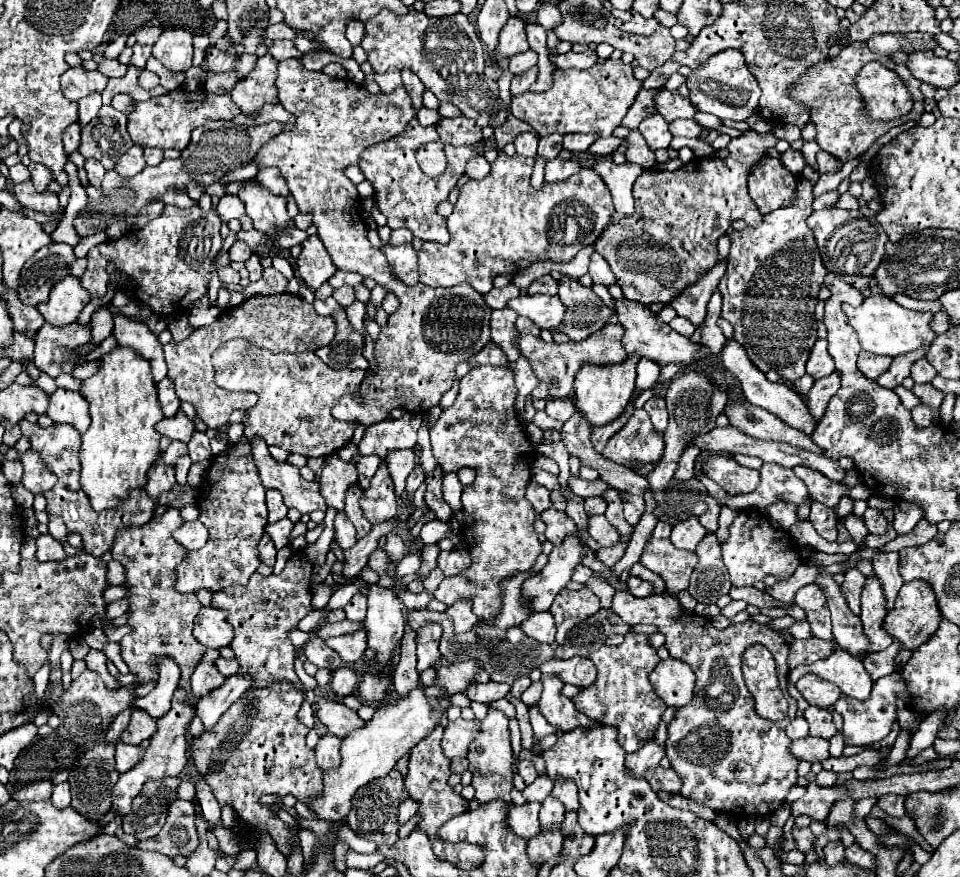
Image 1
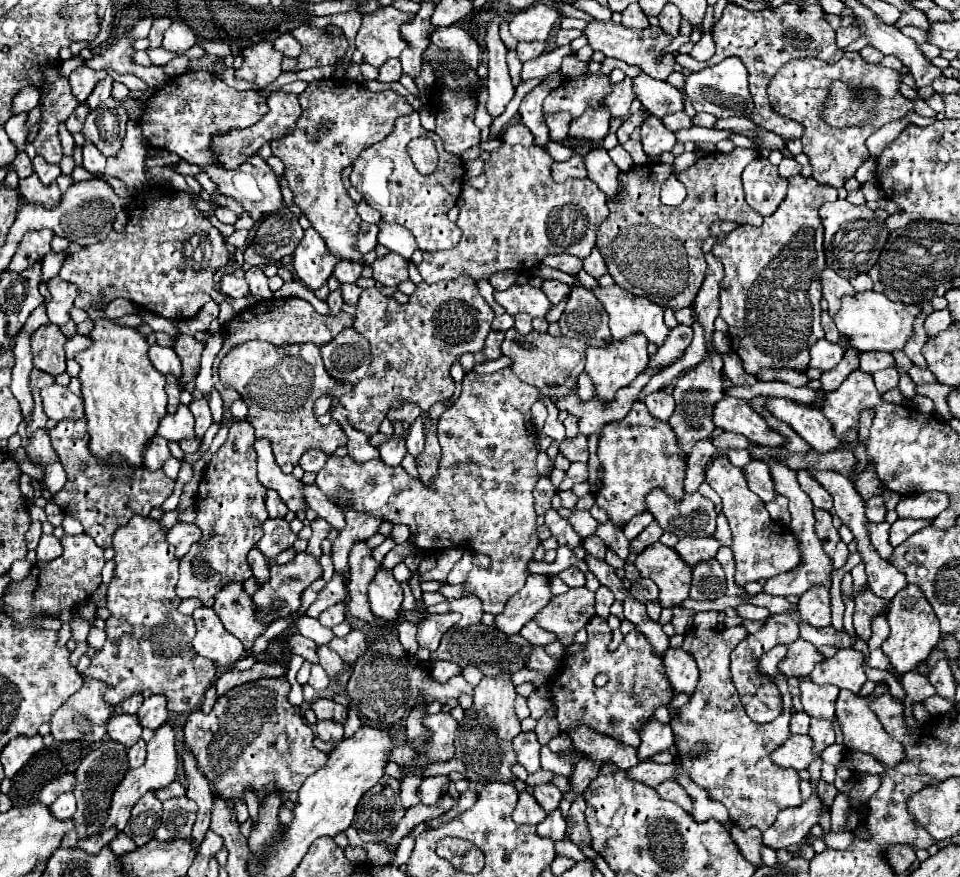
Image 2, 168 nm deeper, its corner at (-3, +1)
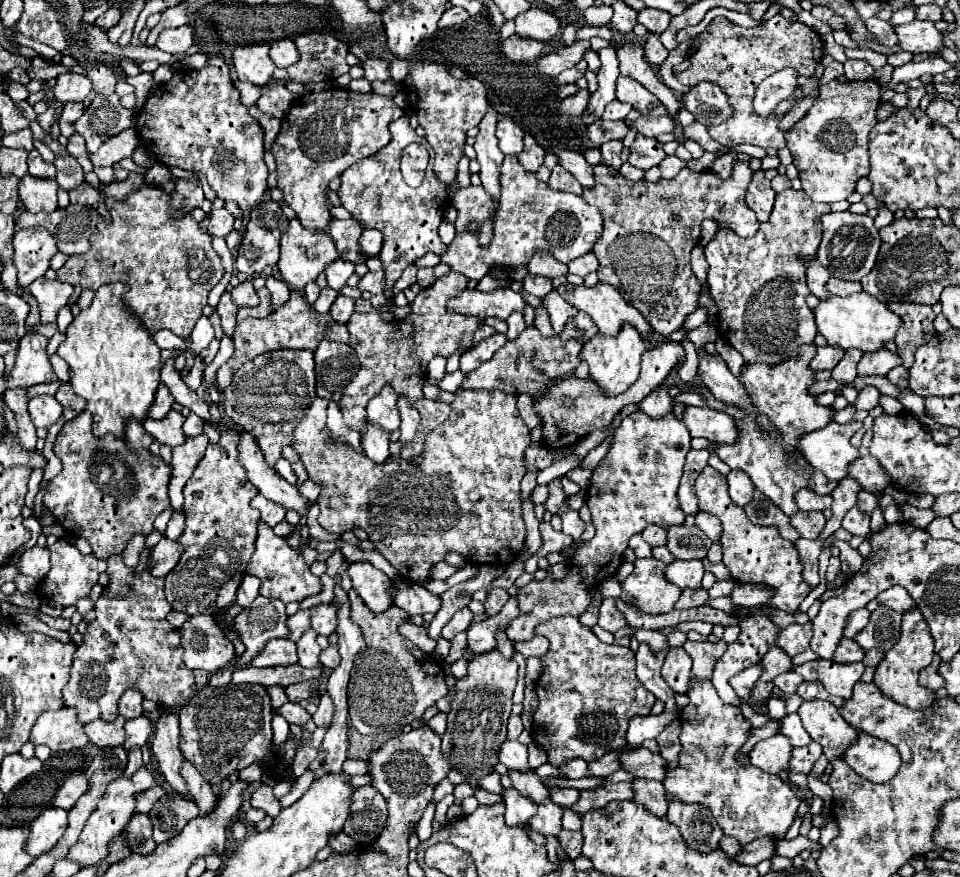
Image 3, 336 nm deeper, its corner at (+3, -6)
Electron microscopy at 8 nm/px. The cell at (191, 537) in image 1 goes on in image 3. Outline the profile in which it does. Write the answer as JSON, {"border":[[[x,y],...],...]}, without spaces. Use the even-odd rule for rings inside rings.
{"border":[[[162,538],[152,554],[150,554],[150,562],[152,562],[152,574],[154,576],[166,576],[176,564],[178,564],[178,558],[182,554],[182,544],[178,540],[168,540],[168,538]]]}

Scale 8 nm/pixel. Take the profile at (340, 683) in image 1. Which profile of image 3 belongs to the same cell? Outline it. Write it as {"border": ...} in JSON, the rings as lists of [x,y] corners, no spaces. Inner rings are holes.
{"border":[[[308,630],[308,632],[296,642],[300,666],[304,666],[304,668],[320,668],[320,666],[322,666],[322,664],[320,664],[320,652],[322,652],[322,648],[318,646],[316,636],[318,636],[318,634],[314,634],[314,630]]]}

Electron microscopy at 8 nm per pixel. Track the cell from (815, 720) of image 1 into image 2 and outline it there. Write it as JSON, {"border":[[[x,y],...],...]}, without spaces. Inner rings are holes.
{"border":[[[812,719],[808,735],[812,739],[812,753],[816,755],[820,755],[826,747],[834,743],[834,729],[832,723],[828,723],[826,719]]]}

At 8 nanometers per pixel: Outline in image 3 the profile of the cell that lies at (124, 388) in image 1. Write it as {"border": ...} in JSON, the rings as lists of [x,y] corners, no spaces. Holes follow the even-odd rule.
{"border":[[[122,282],[104,284],[96,292],[92,304],[82,310],[74,322],[66,330],[66,342],[60,344],[58,356],[66,360],[70,366],[70,384],[74,392],[86,400],[86,410],[94,416],[94,436],[102,438],[106,434],[114,434],[116,438],[126,438],[126,422],[130,418],[138,418],[144,422],[148,418],[150,404],[154,404],[154,394],[160,384],[160,348],[152,342],[150,332],[132,318],[132,312],[122,302],[122,294],[128,288]]]}

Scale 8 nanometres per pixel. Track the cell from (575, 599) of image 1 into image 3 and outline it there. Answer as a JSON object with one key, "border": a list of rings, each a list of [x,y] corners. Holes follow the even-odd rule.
{"border":[[[640,410],[632,412],[622,420],[618,430],[614,432],[614,442],[606,458],[592,470],[590,488],[588,488],[588,508],[592,512],[592,522],[596,526],[594,538],[588,546],[576,550],[572,560],[568,562],[570,574],[560,582],[546,576],[546,580],[532,580],[528,586],[520,588],[520,616],[510,622],[506,636],[512,642],[534,638],[534,630],[538,624],[548,622],[550,618],[560,616],[582,616],[590,604],[588,588],[596,586],[610,574],[618,570],[622,562],[622,552],[628,546],[628,538],[632,534],[642,532],[648,524],[672,526],[682,524],[684,514],[678,506],[676,490],[680,486],[684,458],[690,450],[690,432],[682,426],[674,414],[666,418],[652,420]]]}

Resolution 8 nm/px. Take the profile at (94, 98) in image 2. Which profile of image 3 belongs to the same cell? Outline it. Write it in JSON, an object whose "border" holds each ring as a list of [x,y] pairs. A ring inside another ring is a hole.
{"border":[[[104,64],[92,66],[92,68],[88,70],[88,78],[92,80],[94,88],[92,88],[92,92],[86,96],[86,100],[84,100],[84,106],[86,106],[86,108],[88,108],[90,102],[96,98],[96,94],[102,94],[102,96],[114,94],[114,90],[116,90],[116,76],[114,76],[114,72],[112,72],[108,66],[104,66]]]}

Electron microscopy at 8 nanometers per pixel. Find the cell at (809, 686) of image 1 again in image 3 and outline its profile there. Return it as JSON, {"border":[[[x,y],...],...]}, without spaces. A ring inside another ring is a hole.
{"border":[[[808,700],[798,710],[804,728],[824,748],[828,760],[840,758],[850,742],[856,740],[856,730],[840,716],[838,708],[828,700]]]}

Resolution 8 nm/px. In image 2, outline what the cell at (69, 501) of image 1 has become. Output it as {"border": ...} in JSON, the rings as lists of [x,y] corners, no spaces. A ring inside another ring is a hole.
{"border":[[[64,419],[50,429],[52,447],[56,449],[60,463],[66,471],[66,485],[54,497],[54,503],[68,515],[84,525],[84,533],[90,535],[96,545],[110,547],[112,535],[118,527],[126,525],[134,515],[148,517],[154,507],[160,507],[174,491],[174,479],[166,477],[162,469],[150,471],[146,467],[132,467],[118,457],[100,459],[88,449],[86,419]]]}

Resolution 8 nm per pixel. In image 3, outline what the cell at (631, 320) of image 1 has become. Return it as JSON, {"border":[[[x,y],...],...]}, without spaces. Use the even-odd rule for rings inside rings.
{"border":[[[566,282],[556,290],[566,302],[584,310],[604,336],[616,336],[622,330],[622,324],[632,324],[640,334],[652,332],[646,318],[634,310],[634,306],[626,304],[618,290],[610,284],[598,282],[594,288],[586,288]]]}

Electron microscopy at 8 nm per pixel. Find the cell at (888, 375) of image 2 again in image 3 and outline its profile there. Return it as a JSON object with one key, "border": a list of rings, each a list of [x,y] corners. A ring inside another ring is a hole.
{"border":[[[866,386],[860,390],[856,402],[854,402],[854,408],[856,410],[872,410],[876,404],[878,404],[878,398],[880,398],[880,392],[876,386]]]}

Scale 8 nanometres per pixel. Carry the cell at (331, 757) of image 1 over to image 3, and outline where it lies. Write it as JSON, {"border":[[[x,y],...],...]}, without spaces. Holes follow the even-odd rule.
{"border":[[[322,694],[320,696],[320,706],[318,706],[318,712],[312,716],[314,718],[314,724],[318,728],[328,728],[330,726],[330,720],[332,720],[332,714],[334,714],[334,706],[332,706],[332,700],[328,694]]]}

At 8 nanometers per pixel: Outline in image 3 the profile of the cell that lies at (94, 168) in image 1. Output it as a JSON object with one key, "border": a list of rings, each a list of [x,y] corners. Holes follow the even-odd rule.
{"border":[[[74,134],[70,138],[70,144],[66,146],[66,150],[78,160],[78,164],[84,168],[84,172],[92,172],[94,170],[94,164],[90,162],[90,154],[86,150],[86,144],[84,144],[84,138],[80,134]]]}

